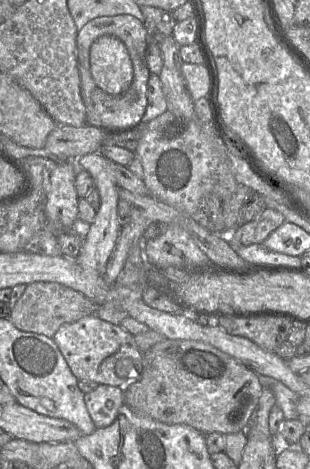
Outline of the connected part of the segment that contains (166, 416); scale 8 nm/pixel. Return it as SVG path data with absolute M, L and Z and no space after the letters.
M164 339L150 348L148 352L144 353L143 374L141 379L122 390L125 404L139 416L150 417L165 424L189 425L205 435L211 432L219 432L226 435L246 431L249 427L250 417L257 405L262 389L263 387L259 381L258 374L255 371L214 346L202 341Z

